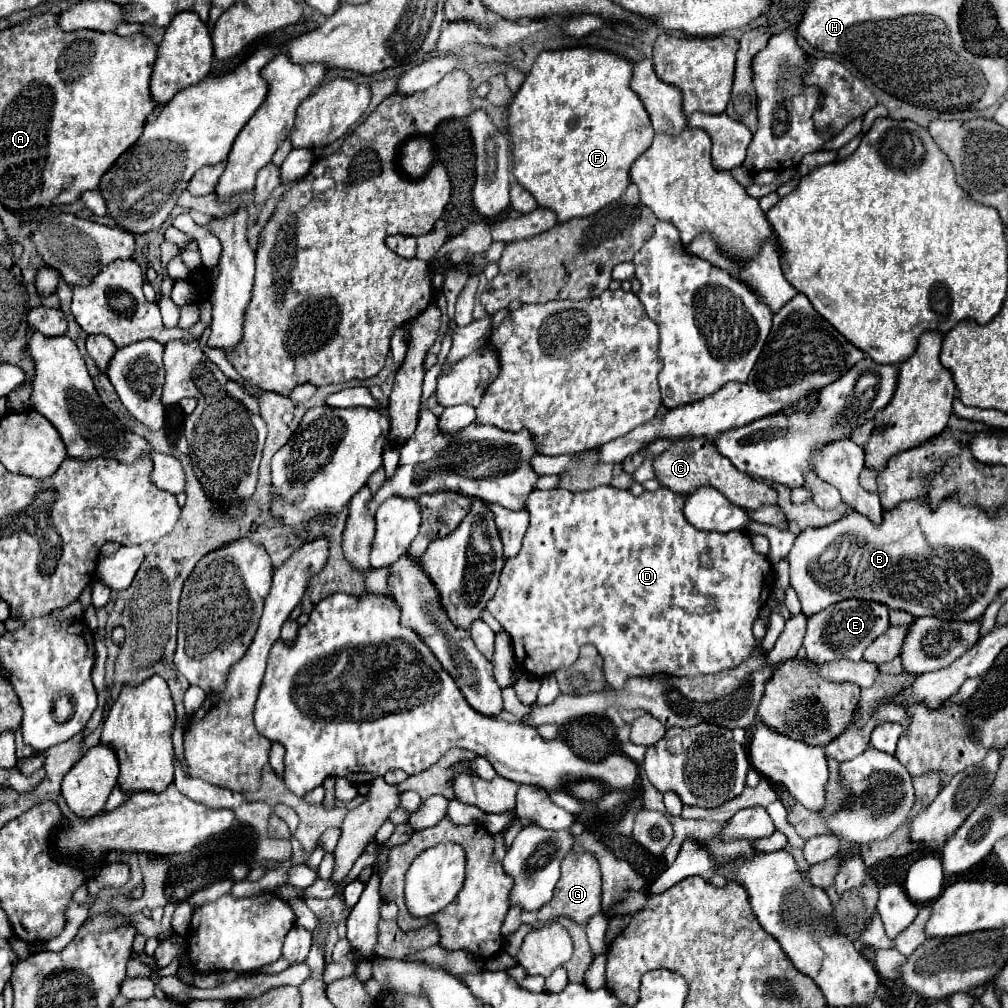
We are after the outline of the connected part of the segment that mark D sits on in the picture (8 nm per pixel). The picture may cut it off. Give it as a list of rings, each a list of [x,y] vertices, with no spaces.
[[[597,486],[587,492],[569,492],[563,488],[550,490],[533,490],[527,498],[527,510],[531,514],[529,530],[523,538],[521,552],[515,558],[509,558],[503,566],[503,572],[499,576],[499,588],[489,600],[487,610],[491,616],[505,628],[505,632],[513,640],[513,650],[517,658],[517,666],[527,672],[529,676],[549,676],[557,672],[559,668],[569,668],[577,656],[579,648],[583,644],[593,644],[599,654],[605,660],[605,678],[607,684],[613,688],[621,688],[627,676],[651,676],[657,672],[673,674],[673,676],[699,676],[699,674],[717,674],[727,668],[735,668],[741,664],[753,650],[755,638],[751,632],[753,622],[759,616],[759,610],[763,606],[761,600],[761,588],[763,588],[763,572],[765,572],[765,600],[771,594],[773,586],[773,570],[765,556],[757,554],[743,530],[733,532],[705,532],[697,530],[693,524],[687,522],[683,514],[685,496],[675,494],[669,488],[659,488],[655,492],[643,492],[641,496],[633,496],[629,490],[613,488],[613,486]]]

